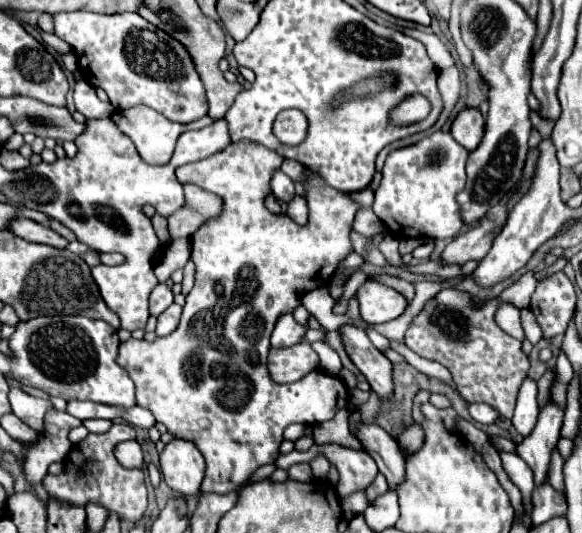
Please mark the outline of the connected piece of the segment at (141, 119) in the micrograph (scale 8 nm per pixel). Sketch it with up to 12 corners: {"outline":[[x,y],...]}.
{"outline":[[141,104],[112,120],[147,164],[167,164],[175,140],[213,124],[203,116],[177,124]]}

